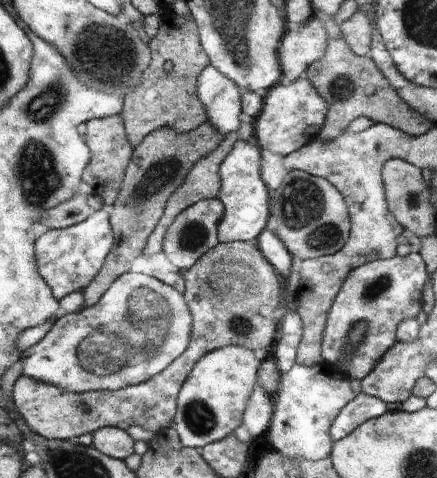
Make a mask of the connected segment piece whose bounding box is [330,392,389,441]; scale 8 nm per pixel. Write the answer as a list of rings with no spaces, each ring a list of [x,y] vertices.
[[[366,392],[355,395],[352,402],[348,402],[336,420],[332,422],[330,429],[333,441],[342,440],[355,428],[364,424],[367,420],[378,418],[388,412],[388,403],[380,398],[370,396]]]

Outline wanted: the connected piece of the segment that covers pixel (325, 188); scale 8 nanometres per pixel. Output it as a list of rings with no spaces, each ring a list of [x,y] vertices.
[[[287,171],[282,184],[269,191],[270,215],[276,216],[279,226],[275,234],[288,252],[300,260],[332,255],[346,244],[351,229],[348,206],[341,192],[328,180],[304,171]]]

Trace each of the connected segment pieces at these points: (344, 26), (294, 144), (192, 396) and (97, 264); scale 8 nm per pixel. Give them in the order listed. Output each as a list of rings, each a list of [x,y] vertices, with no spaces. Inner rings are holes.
[[[364,10],[356,12],[346,21],[339,25],[341,36],[348,43],[356,56],[370,57],[371,41],[375,32],[375,23]]]
[[[302,76],[290,84],[273,86],[263,94],[263,97],[264,104],[255,119],[253,137],[260,149],[268,149],[270,152],[285,157],[308,142],[317,139],[319,131],[324,126],[328,104],[306,76]]]
[[[234,345],[220,347],[196,361],[177,396],[174,426],[182,445],[202,448],[234,433],[243,422],[244,409],[259,383],[260,364],[253,350]]]
[[[103,209],[95,210],[84,222],[63,229],[51,229],[35,240],[36,264],[39,274],[51,287],[56,300],[71,292],[82,291],[95,279],[107,262],[108,252],[114,244],[110,216]]]

